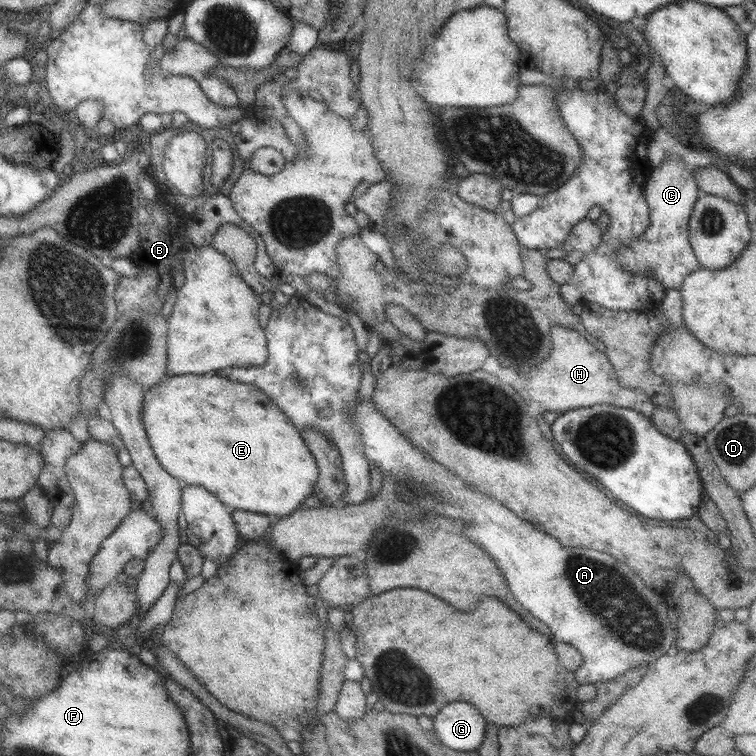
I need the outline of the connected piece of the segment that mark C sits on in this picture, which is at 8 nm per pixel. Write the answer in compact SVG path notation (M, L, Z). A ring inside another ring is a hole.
M680 156L665 157L659 166L646 172L644 197L649 207L648 217L650 218L650 223L638 238L630 240L629 244L622 246L620 250L616 250L616 261L622 266L623 270L633 274L649 273L657 281L661 282L666 289L679 290L683 279L690 272L700 268L700 264L696 261L693 249L689 244L687 234L688 220L697 198L697 192L699 192L695 179L692 177L692 172L688 167Z

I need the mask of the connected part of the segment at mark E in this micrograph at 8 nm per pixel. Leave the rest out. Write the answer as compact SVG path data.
M212 373L165 376L144 391L140 417L147 440L161 469L182 484L203 486L230 511L245 510L272 519L291 514L312 494L318 473L311 453L300 433L267 402L259 388Z

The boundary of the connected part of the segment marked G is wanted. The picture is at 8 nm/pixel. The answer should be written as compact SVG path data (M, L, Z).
M451 702L432 716L432 731L447 748L476 751L484 739L486 723L467 702Z

